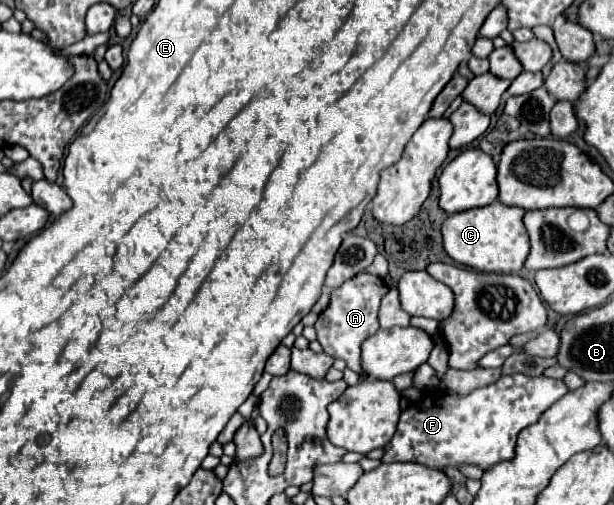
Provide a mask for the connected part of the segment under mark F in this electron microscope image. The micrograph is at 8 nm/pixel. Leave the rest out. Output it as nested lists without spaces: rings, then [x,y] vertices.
[[[501,375],[499,381],[473,389],[467,395],[449,393],[443,389],[425,391],[423,397],[401,411],[401,419],[391,443],[383,449],[383,463],[411,461],[431,469],[447,469],[461,465],[477,465],[483,471],[495,463],[509,461],[515,451],[515,441],[521,429],[537,423],[537,419],[563,395],[567,387],[561,379]]]

